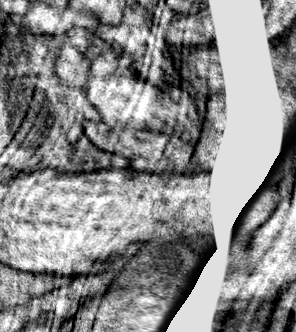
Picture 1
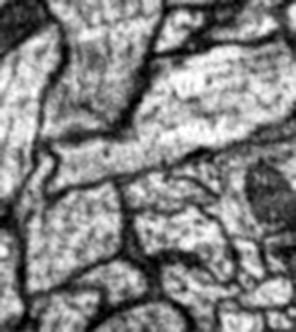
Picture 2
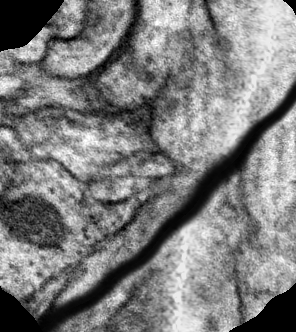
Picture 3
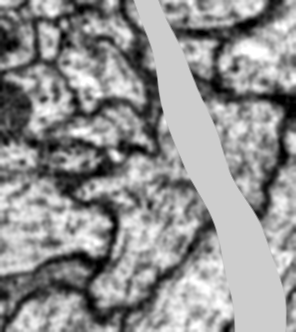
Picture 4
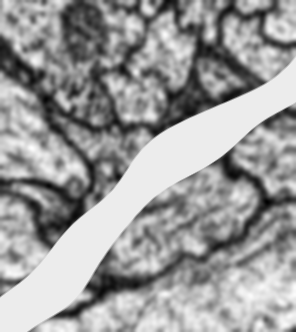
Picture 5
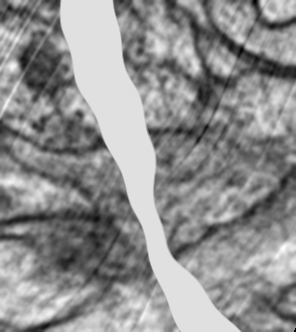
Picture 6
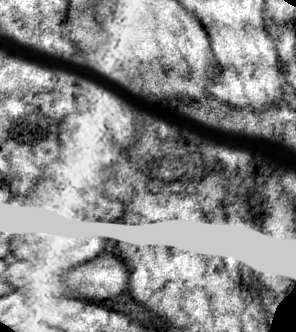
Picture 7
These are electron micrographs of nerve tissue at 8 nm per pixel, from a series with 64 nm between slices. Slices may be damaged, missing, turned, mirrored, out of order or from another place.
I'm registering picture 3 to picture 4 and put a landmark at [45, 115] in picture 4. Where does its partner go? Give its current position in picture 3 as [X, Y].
[65, 201]

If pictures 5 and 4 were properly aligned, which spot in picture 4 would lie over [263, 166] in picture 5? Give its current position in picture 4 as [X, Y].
[250, 89]

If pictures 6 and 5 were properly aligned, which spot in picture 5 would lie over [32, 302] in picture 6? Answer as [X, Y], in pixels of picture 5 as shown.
[29, 255]

